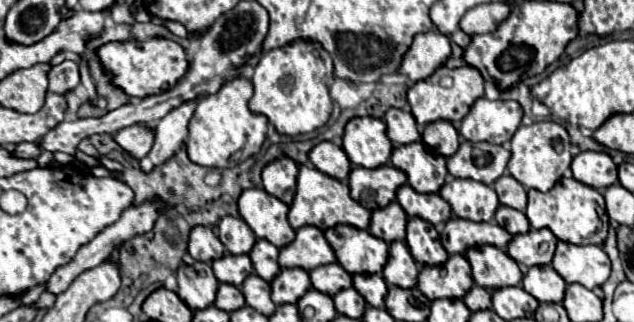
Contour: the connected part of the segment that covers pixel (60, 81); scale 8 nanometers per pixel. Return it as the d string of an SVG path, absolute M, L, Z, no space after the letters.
M63 61L49 71L49 91L51 93L69 93L79 85L79 65L75 61Z

